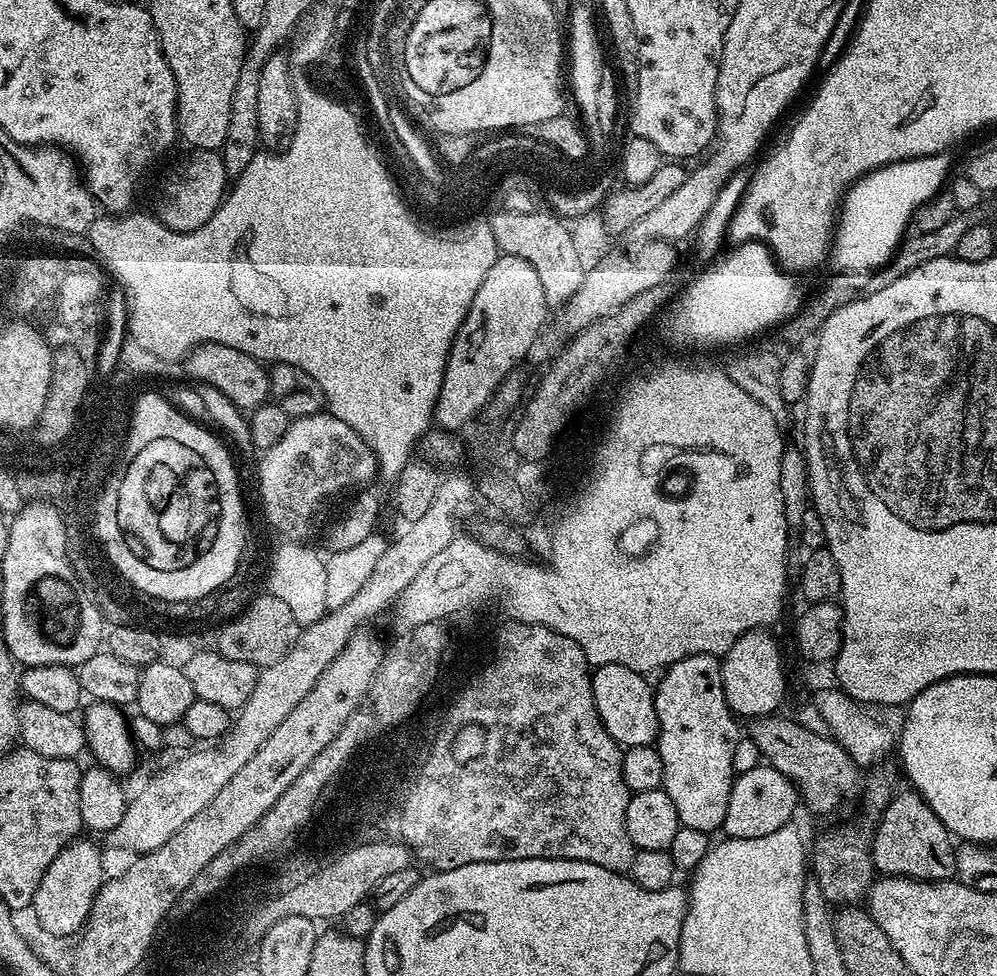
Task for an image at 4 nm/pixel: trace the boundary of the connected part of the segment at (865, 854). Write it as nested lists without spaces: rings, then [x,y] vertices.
[[[848,824],[845,828],[836,828],[818,837],[813,848],[811,845],[810,872],[818,886],[822,886],[822,894],[826,894],[829,904],[856,906],[867,897],[874,879],[869,836],[869,829]]]

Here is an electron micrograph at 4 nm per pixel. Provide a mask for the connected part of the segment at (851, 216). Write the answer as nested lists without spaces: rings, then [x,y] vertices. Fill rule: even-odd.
[[[936,153],[933,156],[900,160],[876,168],[862,179],[856,180],[842,198],[833,247],[829,253],[830,270],[861,274],[860,272],[873,272],[885,266],[894,257],[905,237],[914,209],[943,189],[950,168],[949,158],[947,153]]]

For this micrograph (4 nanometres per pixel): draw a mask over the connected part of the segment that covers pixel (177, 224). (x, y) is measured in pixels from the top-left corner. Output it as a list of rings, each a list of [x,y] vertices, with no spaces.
[[[195,149],[164,186],[158,218],[175,232],[193,232],[217,210],[228,188],[223,155],[215,149]]]

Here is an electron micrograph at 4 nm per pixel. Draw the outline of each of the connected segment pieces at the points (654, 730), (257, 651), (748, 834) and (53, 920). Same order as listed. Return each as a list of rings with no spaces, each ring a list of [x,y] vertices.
[[[602,664],[592,672],[592,693],[602,726],[606,726],[610,738],[614,738],[616,743],[624,748],[646,746],[647,744],[655,745],[660,735],[654,688],[651,683],[648,685],[644,680],[647,679],[641,673],[630,670],[621,664]]]
[[[271,594],[256,596],[244,608],[244,613],[233,615],[220,629],[218,651],[226,658],[237,662],[255,664],[260,670],[278,662],[286,650],[300,635],[302,626],[294,618],[294,610],[282,602],[282,598]]]
[[[761,764],[752,770],[739,773],[733,779],[726,818],[723,819],[721,827],[729,839],[762,838],[763,835],[772,834],[789,823],[799,804],[799,789],[793,781],[767,764]]]
[[[77,838],[67,844],[50,862],[50,870],[42,874],[38,890],[32,899],[32,907],[43,929],[54,935],[75,937],[88,922],[88,915],[94,906],[94,898],[104,885],[104,860],[100,857],[100,848],[85,838]]]

